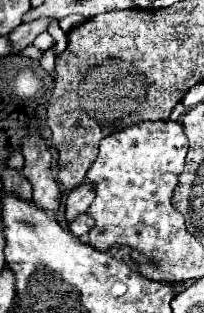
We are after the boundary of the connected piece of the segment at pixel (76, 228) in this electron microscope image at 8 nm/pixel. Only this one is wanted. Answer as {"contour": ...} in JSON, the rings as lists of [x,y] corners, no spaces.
{"contour":[[[83,213],[83,215],[79,215],[73,223],[69,223],[69,231],[71,231],[75,237],[83,237],[93,225],[95,225],[93,219],[91,219],[87,213]]]}

